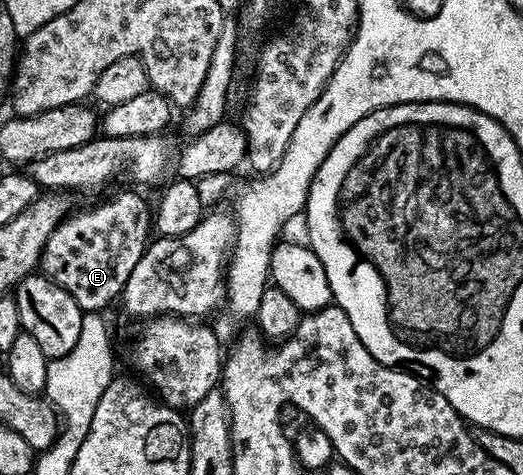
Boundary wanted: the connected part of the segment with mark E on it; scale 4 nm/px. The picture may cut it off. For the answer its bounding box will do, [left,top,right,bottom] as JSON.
[41,191,153,313]

